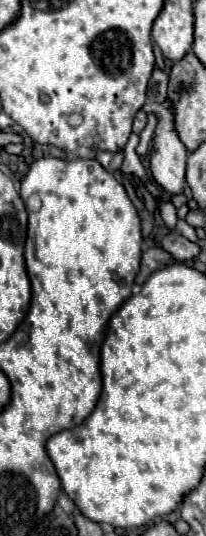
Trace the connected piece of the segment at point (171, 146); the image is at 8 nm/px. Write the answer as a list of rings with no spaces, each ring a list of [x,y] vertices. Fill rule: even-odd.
[[[147,101],[143,105],[143,111],[159,117],[159,125],[153,137],[153,151],[151,151],[153,181],[171,197],[179,195],[185,189],[187,153],[185,153],[185,145],[177,141],[177,133],[169,129],[169,121],[173,121],[173,113],[169,113],[169,101],[165,103]]]

